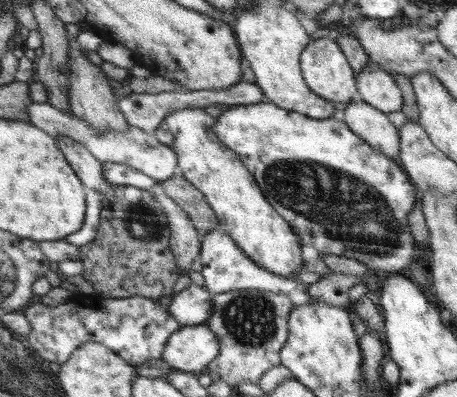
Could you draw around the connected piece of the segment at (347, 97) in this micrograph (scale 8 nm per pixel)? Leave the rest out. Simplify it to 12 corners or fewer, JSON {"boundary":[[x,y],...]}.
{"boundary":[[321,34],[300,56],[308,87],[336,102],[356,97],[340,45]]}

